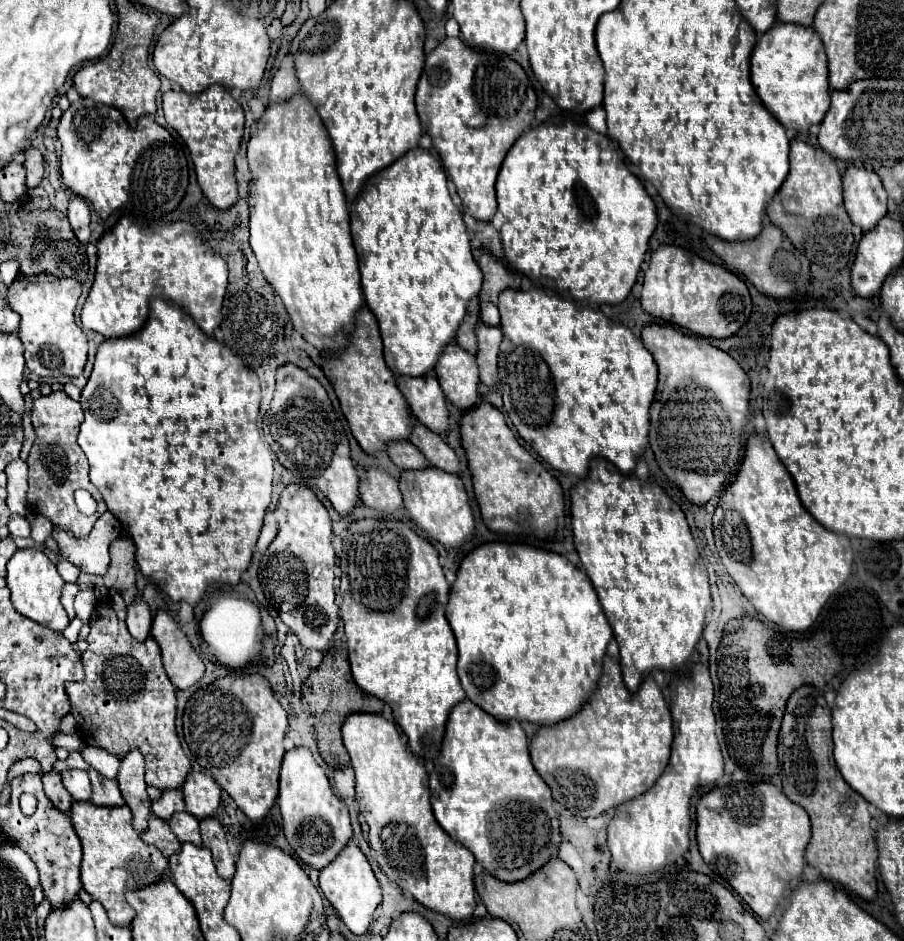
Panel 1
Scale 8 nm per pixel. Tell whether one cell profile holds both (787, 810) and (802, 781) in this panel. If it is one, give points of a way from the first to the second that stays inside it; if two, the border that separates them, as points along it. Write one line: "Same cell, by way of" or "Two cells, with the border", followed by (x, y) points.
Two cells, with the border (782, 789), (783, 793), (789, 799), (792, 799), (793, 803), (801, 805), (810, 817), (810, 841), (804, 854), (806, 864)

